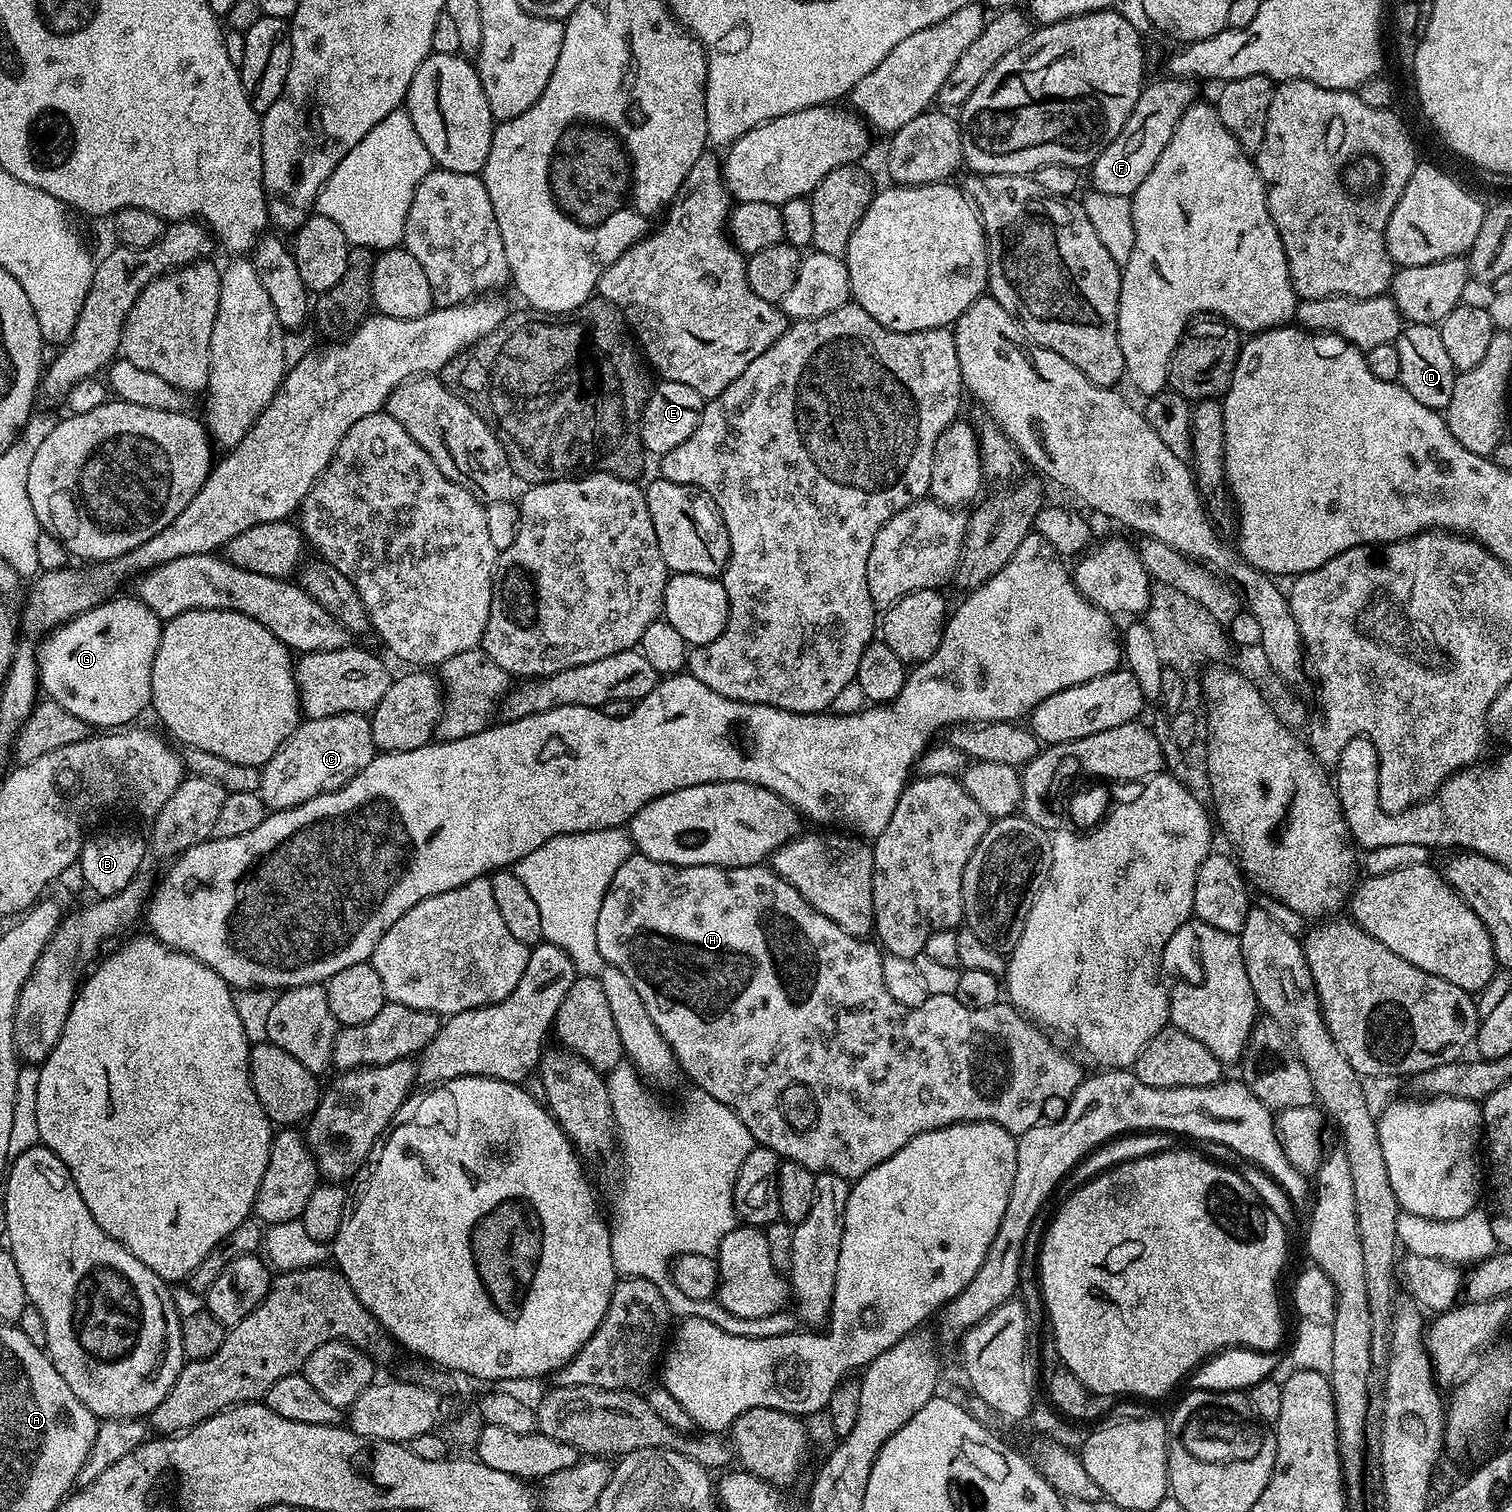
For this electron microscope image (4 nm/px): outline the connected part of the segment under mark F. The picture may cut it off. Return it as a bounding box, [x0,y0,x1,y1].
[1091,78,1197,196]

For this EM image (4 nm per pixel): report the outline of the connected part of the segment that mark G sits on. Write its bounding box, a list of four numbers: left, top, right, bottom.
[36,595,160,730]

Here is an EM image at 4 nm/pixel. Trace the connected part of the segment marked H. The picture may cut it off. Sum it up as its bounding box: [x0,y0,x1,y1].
[594,854,1082,1182]

